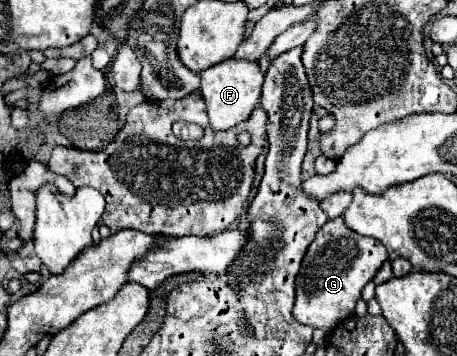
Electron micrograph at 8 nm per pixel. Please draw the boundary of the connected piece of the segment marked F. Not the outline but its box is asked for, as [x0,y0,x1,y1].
[199,58,263,130]

